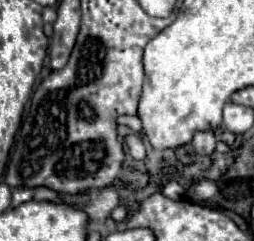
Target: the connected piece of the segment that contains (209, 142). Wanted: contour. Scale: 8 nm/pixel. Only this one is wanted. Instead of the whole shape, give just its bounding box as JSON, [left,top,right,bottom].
[192,131,216,155]

